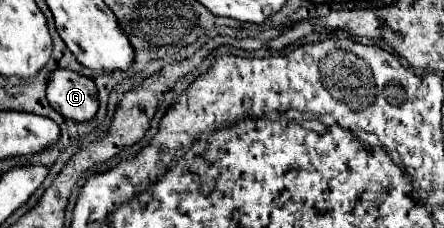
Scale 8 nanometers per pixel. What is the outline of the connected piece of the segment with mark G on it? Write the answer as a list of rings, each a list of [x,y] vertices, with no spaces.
[[[52,70],[48,76],[46,98],[64,118],[84,122],[98,112],[98,92],[88,76],[72,70]]]

